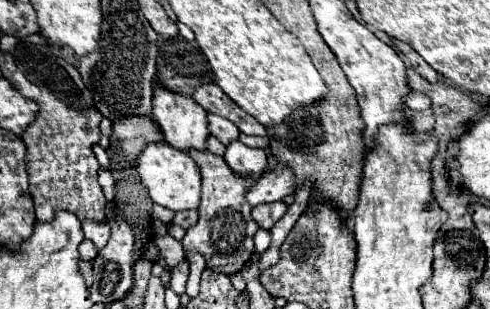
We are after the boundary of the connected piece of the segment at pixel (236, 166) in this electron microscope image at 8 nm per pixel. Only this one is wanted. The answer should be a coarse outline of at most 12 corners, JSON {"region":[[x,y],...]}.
{"region":[[241,141],[227,145],[225,161],[233,173],[259,179],[267,167],[263,149]]}

